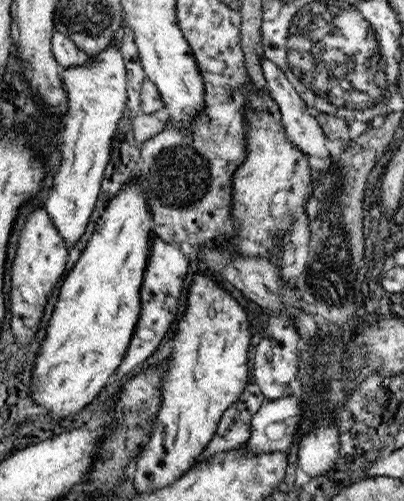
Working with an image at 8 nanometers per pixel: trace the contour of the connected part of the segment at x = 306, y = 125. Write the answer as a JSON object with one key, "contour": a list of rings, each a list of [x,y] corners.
{"contour":[[[263,57],[260,60],[260,65],[266,80],[266,88],[268,88],[272,99],[278,104],[280,113],[282,114],[282,123],[285,127],[288,139],[297,146],[301,152],[309,154],[309,156],[315,156],[315,158],[321,158],[321,160],[335,161],[329,153],[327,144],[325,144],[326,136],[315,118],[315,112],[308,108],[304,100],[301,100],[300,94],[288,81],[286,74],[268,58]]]}

